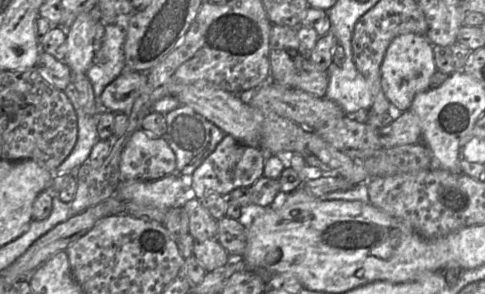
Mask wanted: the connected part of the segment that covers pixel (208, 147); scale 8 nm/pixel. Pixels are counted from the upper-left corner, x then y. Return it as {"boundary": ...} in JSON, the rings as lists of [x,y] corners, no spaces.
{"boundary":[[[188,106],[166,114],[165,140],[176,156],[176,173],[191,176],[214,151],[225,133]]]}

